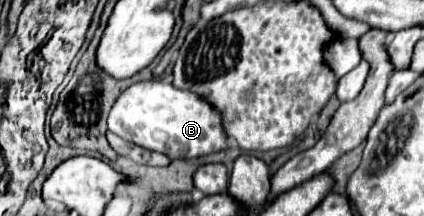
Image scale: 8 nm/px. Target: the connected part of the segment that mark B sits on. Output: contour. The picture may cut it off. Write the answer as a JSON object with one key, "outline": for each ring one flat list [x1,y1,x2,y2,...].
{"outline":[[173,69,170,75,166,75,164,71,160,76,154,77,160,79,134,83,120,93,108,115,110,131,130,143,164,153,170,159,192,159,228,147,220,113,210,103,206,103,200,95,192,91,176,89,172,85]]}

